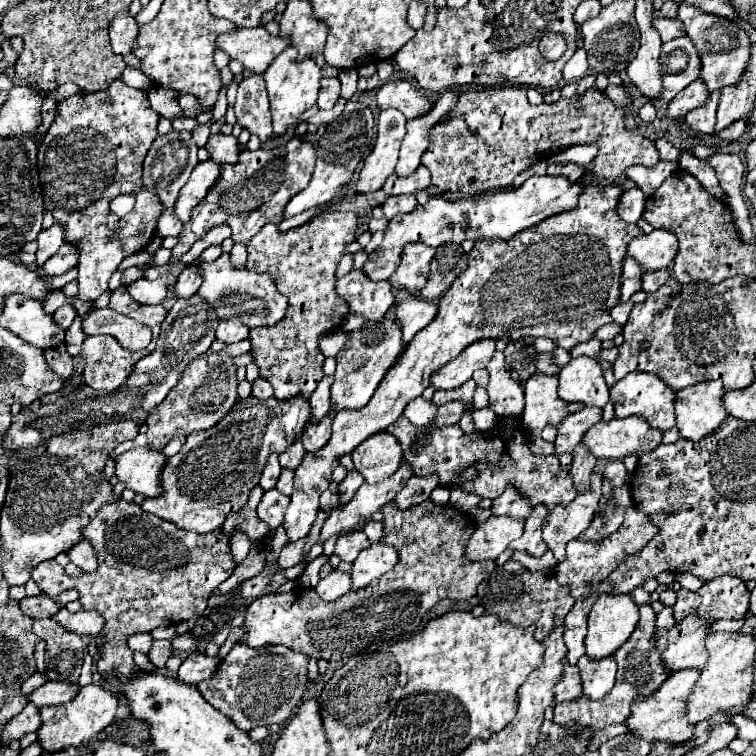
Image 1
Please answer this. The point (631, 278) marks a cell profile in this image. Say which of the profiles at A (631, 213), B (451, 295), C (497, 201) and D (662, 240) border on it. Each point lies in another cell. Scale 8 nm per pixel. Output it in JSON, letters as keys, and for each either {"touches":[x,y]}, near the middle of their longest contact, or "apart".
{"A":"apart","B":{"touches":[620,278]},"C":"apart","D":{"touches":[636,261]}}

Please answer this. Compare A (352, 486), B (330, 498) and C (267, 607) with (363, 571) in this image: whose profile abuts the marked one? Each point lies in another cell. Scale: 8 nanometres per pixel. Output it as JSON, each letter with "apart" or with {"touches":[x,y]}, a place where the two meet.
{"A":"apart","B":"apart","C":{"touches":[388,570]}}

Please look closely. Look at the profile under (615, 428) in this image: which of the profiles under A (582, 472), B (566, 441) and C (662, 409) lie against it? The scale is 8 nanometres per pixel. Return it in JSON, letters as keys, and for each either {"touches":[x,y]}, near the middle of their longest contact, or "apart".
{"A":{"touches":[588,450]},"B":{"touches":[589,429]},"C":{"touches":[640,417]}}

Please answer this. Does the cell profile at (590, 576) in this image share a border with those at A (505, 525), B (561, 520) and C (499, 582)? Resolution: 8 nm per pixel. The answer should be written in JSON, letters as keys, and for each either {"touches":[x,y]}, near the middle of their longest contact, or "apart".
{"A":"apart","B":{"touches":[565,548]},"C":{"touches":[563,586]}}

